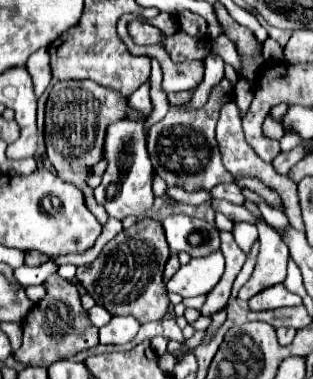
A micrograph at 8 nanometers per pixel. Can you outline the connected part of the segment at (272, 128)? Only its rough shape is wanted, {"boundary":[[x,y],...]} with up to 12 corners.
{"boundary":[[266,117],[264,135],[272,139],[282,137],[282,127]]}

